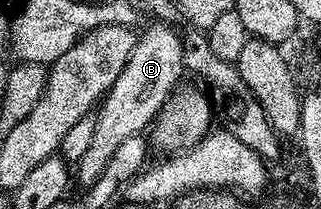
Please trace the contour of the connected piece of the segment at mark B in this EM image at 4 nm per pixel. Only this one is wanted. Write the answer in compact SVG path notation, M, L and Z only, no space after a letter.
M151 22L143 33L138 33L133 54L129 54L129 62L125 62L125 70L117 74L117 82L113 82L94 115L96 129L93 131L93 142L77 163L77 180L83 186L90 186L97 182L97 178L101 178L101 174L115 156L117 146L121 146L125 138L133 138L150 129L155 117L162 110L163 103L180 83L179 75L183 76L185 72L182 64L183 36L175 31L170 24Z

